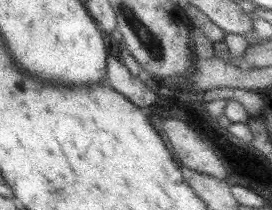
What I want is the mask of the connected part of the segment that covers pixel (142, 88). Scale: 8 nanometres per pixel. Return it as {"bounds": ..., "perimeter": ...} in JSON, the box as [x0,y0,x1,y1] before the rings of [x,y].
{"bounds":[102,54,156,110],"perimeter":[[[110,54],[106,56],[106,76],[102,82],[141,109],[149,110],[156,100],[156,93],[146,87],[138,77],[134,78],[128,69]]]}

